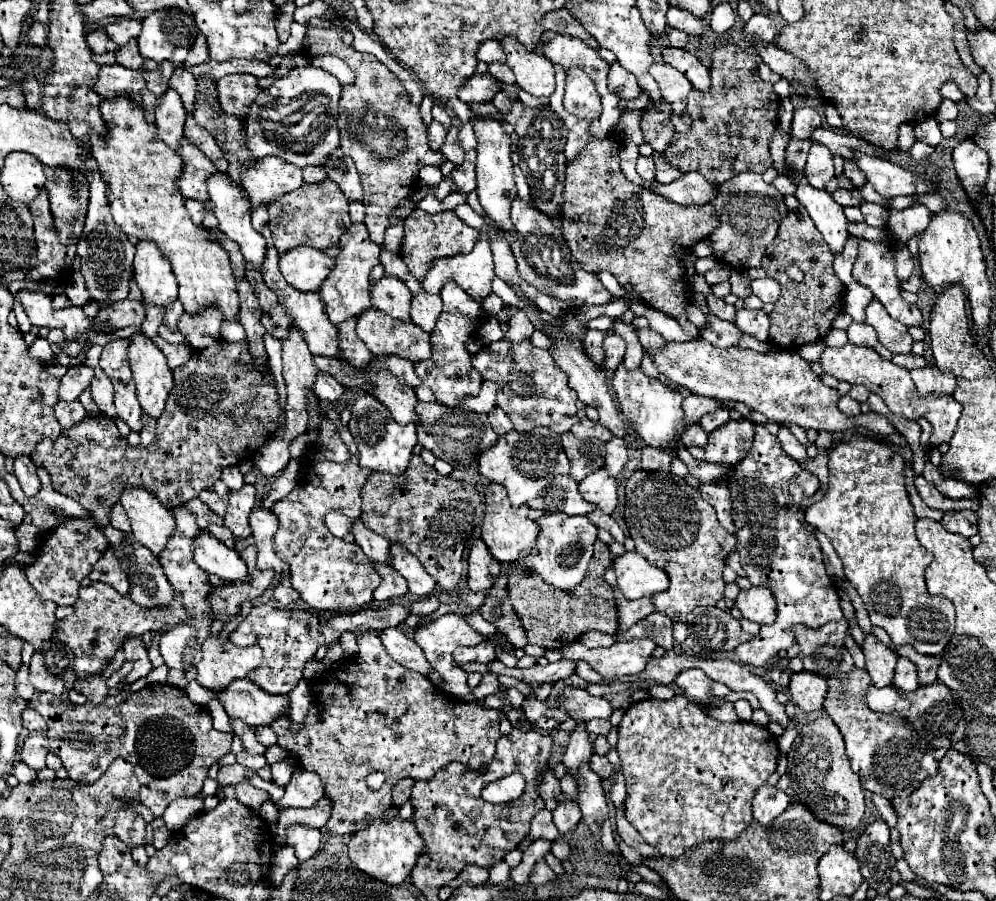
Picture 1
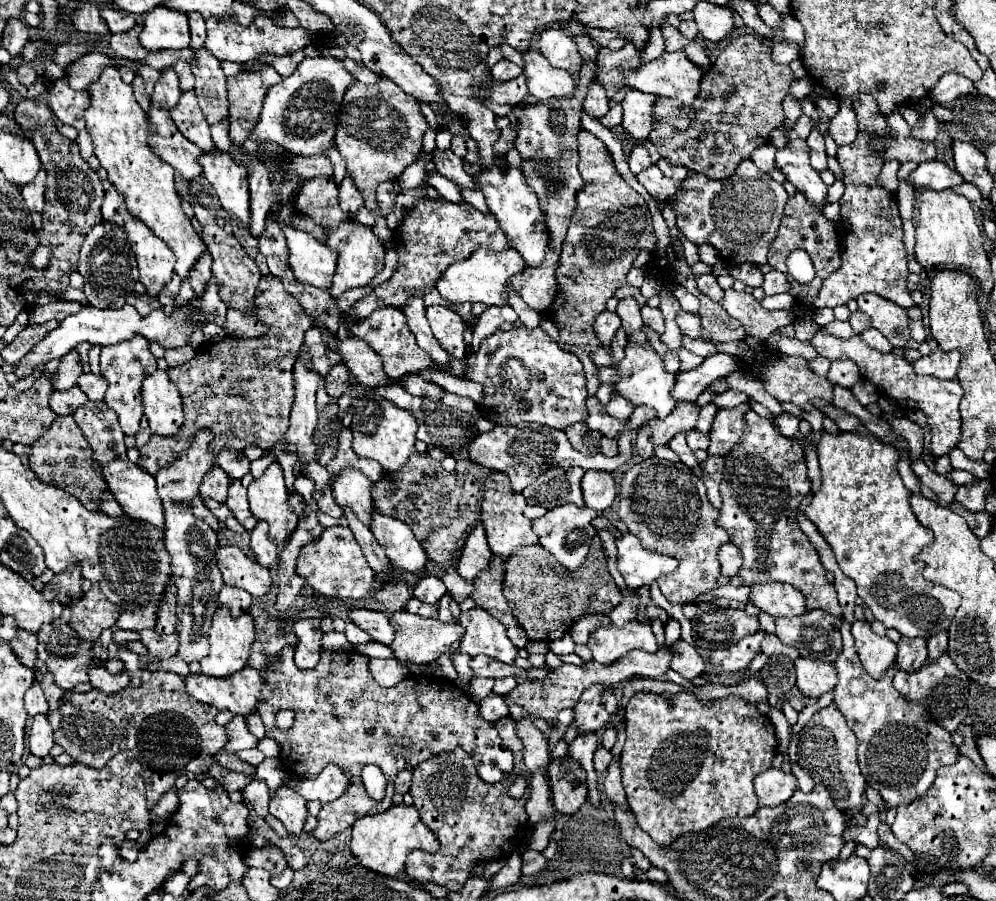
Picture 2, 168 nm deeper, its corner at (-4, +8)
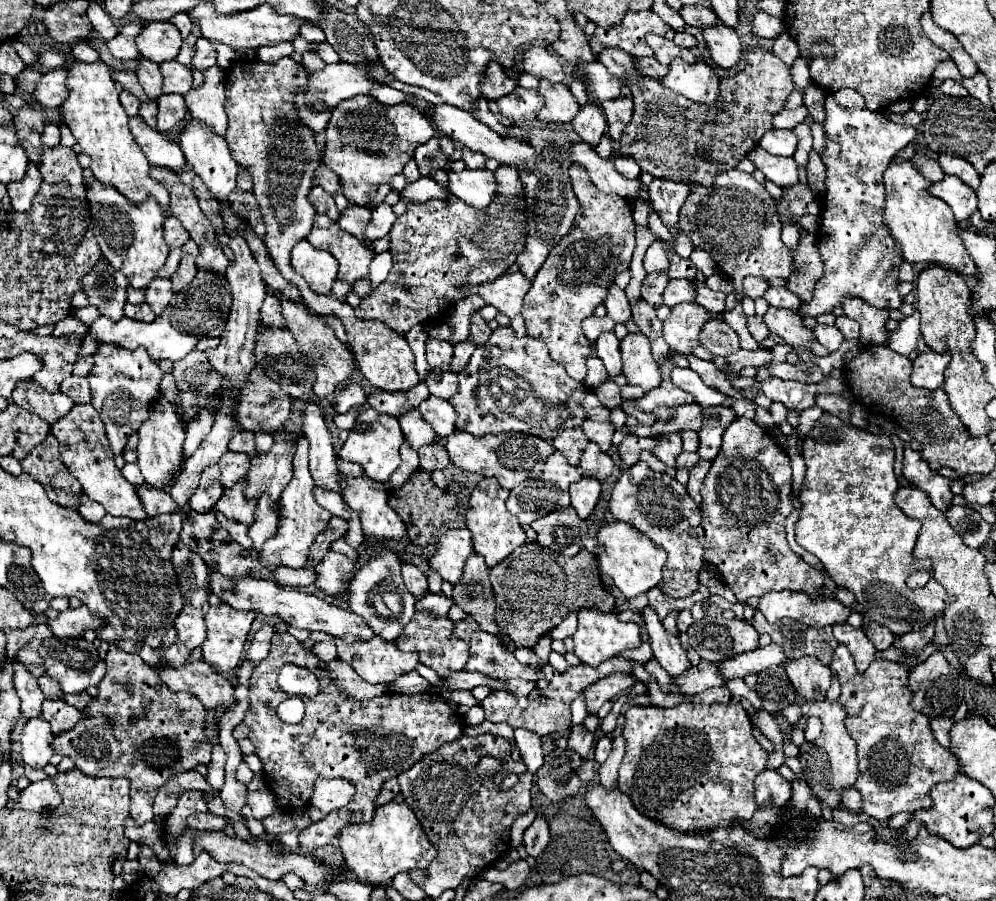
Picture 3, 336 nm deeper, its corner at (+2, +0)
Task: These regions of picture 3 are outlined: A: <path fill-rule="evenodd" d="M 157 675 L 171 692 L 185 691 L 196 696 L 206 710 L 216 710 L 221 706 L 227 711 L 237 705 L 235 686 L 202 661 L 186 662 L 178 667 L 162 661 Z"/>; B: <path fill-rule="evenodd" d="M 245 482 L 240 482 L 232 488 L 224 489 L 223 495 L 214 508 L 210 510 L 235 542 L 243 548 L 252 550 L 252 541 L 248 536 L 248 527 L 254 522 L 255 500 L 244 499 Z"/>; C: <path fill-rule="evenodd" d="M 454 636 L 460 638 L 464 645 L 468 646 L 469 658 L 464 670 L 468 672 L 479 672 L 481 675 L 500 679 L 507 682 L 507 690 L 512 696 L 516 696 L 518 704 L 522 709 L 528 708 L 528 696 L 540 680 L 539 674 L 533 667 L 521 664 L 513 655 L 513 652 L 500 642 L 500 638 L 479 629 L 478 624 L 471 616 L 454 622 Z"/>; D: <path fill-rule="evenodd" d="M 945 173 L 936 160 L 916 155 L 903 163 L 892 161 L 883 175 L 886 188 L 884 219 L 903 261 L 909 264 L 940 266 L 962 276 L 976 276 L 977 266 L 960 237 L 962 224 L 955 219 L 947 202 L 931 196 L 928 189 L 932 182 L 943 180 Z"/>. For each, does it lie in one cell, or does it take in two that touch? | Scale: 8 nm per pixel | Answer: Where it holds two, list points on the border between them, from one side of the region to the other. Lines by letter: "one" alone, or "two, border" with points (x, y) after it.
A: one
B: two, border (214, 508), (218, 509), (227, 518), (248, 526)
C: one
D: two, border (910, 161), (920, 173), (931, 182)

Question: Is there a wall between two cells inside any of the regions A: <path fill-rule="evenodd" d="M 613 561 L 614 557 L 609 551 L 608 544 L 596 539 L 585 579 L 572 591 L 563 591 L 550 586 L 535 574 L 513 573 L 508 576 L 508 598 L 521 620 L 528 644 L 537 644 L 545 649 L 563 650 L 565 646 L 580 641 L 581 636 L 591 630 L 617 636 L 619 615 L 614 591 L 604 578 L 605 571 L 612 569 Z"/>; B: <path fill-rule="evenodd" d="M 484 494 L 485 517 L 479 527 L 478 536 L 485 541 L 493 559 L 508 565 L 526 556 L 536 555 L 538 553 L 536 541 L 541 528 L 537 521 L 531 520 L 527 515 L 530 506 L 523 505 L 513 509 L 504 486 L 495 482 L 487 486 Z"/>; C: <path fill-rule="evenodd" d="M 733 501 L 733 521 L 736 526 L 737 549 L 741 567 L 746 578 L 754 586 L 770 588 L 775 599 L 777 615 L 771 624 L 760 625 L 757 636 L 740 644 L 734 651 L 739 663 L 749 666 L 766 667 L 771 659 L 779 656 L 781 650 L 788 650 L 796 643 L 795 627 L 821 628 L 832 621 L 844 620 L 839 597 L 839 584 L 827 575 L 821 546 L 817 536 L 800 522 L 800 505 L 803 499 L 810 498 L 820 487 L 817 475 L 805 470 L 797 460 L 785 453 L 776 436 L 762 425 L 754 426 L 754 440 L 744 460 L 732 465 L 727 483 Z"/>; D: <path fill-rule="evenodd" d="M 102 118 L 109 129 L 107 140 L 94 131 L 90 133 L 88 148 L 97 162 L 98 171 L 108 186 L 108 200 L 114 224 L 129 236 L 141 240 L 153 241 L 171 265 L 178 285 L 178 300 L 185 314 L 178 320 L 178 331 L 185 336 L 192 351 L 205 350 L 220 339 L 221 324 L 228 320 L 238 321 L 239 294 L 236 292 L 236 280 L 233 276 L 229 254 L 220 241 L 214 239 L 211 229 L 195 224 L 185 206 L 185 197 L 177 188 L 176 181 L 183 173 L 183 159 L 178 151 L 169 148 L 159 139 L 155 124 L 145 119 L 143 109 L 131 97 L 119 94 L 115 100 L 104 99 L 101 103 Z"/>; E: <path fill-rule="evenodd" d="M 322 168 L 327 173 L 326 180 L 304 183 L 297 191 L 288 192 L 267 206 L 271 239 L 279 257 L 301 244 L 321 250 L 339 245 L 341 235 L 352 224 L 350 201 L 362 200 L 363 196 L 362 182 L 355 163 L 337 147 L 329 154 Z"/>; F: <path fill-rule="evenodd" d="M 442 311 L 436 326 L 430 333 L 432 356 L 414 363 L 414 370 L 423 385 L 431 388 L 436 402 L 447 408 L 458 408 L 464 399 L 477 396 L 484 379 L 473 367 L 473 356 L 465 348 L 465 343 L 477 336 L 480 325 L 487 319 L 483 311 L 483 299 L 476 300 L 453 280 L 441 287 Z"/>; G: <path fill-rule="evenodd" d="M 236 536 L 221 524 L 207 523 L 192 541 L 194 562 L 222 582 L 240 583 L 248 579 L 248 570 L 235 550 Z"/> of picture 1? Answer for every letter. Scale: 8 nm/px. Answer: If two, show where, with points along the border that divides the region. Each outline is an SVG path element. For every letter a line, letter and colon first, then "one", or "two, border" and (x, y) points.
A: one
B: one
C: one
D: two, border (185, 312), (195, 314), (204, 309), (214, 308), (223, 320)
E: two, border (328, 176), (337, 184), (349, 201)
F: one
G: two, border (205, 529), (220, 540), (234, 549)

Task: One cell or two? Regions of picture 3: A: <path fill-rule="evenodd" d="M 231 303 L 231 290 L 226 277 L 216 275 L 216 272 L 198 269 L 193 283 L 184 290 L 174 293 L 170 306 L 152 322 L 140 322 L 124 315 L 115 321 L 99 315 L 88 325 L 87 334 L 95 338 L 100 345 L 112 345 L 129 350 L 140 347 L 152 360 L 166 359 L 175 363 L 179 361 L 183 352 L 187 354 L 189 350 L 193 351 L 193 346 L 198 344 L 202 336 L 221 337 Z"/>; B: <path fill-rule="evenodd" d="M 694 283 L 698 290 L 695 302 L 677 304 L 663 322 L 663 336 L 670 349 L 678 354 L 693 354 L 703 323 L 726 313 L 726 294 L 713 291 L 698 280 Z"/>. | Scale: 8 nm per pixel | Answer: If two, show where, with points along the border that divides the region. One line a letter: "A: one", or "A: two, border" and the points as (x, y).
A: one
B: two, border (694, 302), (706, 309), (718, 316)

